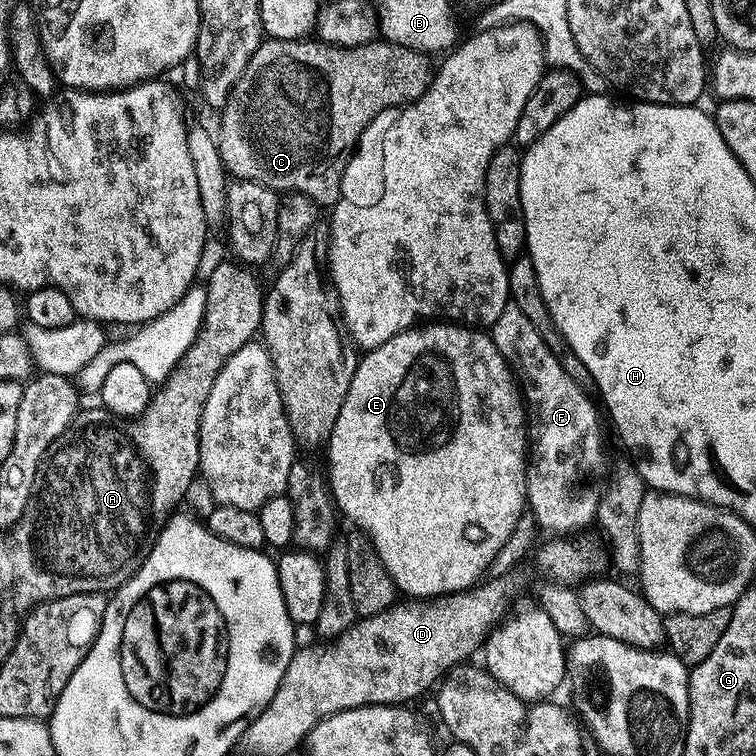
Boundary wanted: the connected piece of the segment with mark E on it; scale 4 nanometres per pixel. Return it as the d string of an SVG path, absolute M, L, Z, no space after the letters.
M428 322L423 326L413 326L404 332L399 332L394 338L390 338L386 342L382 342L382 346L367 349L359 357L356 369L354 370L354 378L350 382L350 390L346 390L346 402L342 402L342 410L338 410L338 422L334 422L334 430L330 434L330 438L326 442L328 448L328 468L326 464L326 475L332 490L332 498L336 502L336 507L348 520L356 523L355 527L359 531L365 533L372 539L374 546L378 550L378 554L382 558L382 562L386 566L386 570L390 574L397 589L401 593L404 592L408 598L440 598L445 594L457 594L465 590L471 589L487 573L491 563L494 562L495 555L501 549L502 544L510 538L511 532L514 530L515 523L518 522L519 516L526 511L526 449L528 446L528 430L526 427L526 409L522 399L522 393L516 383L516 377L513 376L508 363L504 361L504 355L498 350L498 346L494 346L491 335L487 331L477 330L472 326L461 326L456 322Z

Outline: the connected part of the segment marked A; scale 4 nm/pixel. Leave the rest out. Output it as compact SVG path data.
M231 262L232 264L220 264L208 276L206 287L206 310L204 311L204 321L200 327L200 332L194 338L194 342L190 346L190 350L186 350L186 354L179 362L176 363L176 369L173 370L167 380L155 389L154 395L149 403L147 411L139 418L131 419L129 422L117 423L115 419L108 420L88 420L85 424L77 423L55 445L56 456L49 456L44 463L48 465L48 476L39 476L38 480L44 482L44 508L41 509L43 515L42 524L44 525L44 541L48 547L52 549L53 556L56 556L56 564L52 566L52 570L48 572L44 568L42 572L36 570L28 570L26 566L16 570L16 578L24 580L24 586L18 590L20 592L20 608L22 606L31 606L35 608L38 604L43 604L45 600L57 600L63 596L77 596L83 592L103 592L111 593L126 583L140 569L140 564L144 561L145 555L150 547L150 542L160 535L160 529L164 527L164 521L177 511L178 505L184 500L186 490L190 486L190 482L197 479L198 469L200 466L200 423L202 422L202 410L206 406L206 398L210 398L210 390L214 390L214 378L218 378L218 374L222 370L222 366L226 366L226 362L238 350L242 350L242 346L253 343L254 337L260 332L260 319L264 313L264 297L266 295L265 285L260 285L260 280L255 276L251 267L245 266L240 262Z

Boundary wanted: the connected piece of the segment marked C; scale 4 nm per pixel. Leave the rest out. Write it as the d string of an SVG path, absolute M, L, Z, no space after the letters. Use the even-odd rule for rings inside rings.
M265 39L254 50L254 58L246 62L246 70L242 78L234 86L230 98L224 109L222 109L222 120L220 122L220 132L218 131L218 143L220 148L221 160L227 171L233 177L240 180L253 180L259 184L265 184L266 187L275 190L280 194L289 192L300 192L304 196L309 196L318 206L334 206L340 200L340 183L342 174L348 165L348 159L356 151L356 143L360 141L360 136L366 130L366 126L382 110L387 108L398 108L413 104L432 84L434 75L434 64L431 64L429 57L422 52L416 52L412 48L407 48L401 44L389 44L379 42L380 44L368 44L369 42L358 42L352 48L337 46L332 44L308 44L299 40L274 40Z

